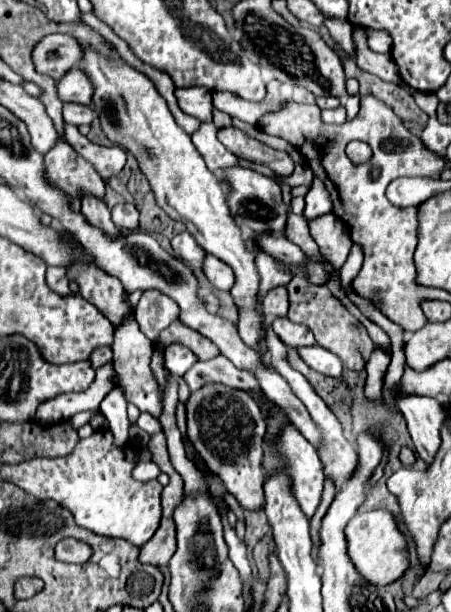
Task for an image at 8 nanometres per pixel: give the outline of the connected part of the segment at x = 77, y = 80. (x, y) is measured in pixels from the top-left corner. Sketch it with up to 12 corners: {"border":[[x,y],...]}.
{"border":[[77,68],[57,80],[63,102],[89,104],[91,82]]}

